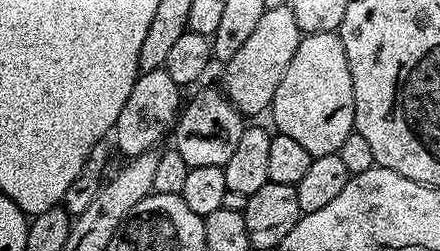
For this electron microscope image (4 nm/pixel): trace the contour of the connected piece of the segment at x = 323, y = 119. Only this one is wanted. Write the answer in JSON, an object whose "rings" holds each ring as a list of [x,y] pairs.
{"rings":[[[336,32],[306,33],[301,38],[295,56],[283,74],[283,79],[275,91],[275,99],[271,106],[271,114],[276,132],[291,135],[313,158],[319,155],[337,153],[343,147],[343,139],[355,130],[355,91],[351,87],[351,71],[347,67],[347,55],[343,51],[343,43]]]}

